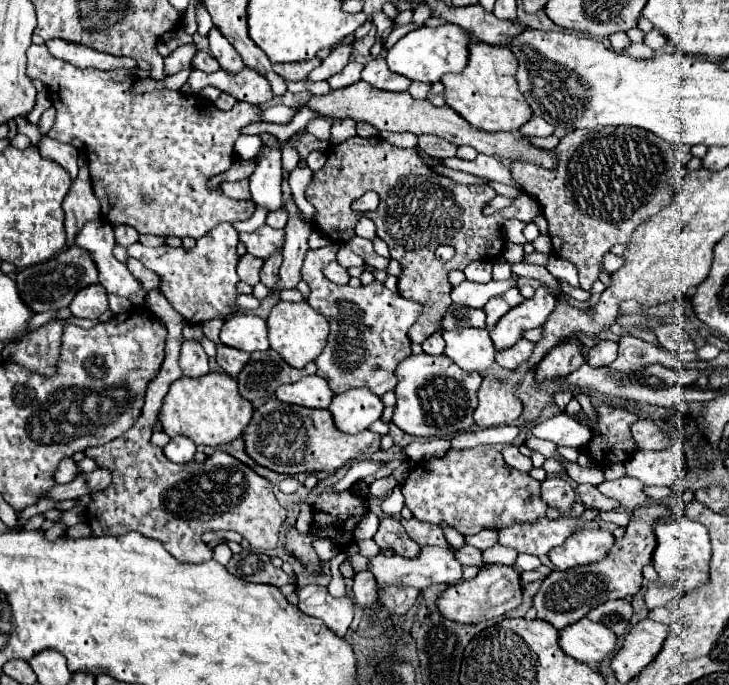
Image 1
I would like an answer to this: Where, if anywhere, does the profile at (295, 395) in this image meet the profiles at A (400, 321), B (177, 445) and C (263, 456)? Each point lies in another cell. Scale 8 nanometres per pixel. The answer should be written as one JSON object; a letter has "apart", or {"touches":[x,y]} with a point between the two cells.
{"A":{"touches":[327,383]},"B":"apart","C":{"touches":[300,404]}}

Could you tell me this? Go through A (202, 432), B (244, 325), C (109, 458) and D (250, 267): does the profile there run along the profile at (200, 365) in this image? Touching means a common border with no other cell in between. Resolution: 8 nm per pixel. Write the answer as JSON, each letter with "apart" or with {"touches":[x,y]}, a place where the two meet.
{"A":{"touches":[197,377]},"B":"apart","C":{"touches":[179,357]},"D":"apart"}

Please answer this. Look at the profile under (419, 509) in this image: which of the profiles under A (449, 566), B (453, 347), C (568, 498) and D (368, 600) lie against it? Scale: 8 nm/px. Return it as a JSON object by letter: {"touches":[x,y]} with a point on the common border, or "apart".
{"A":"apart","B":"apart","C":{"touches":[541,496]},"D":"apart"}

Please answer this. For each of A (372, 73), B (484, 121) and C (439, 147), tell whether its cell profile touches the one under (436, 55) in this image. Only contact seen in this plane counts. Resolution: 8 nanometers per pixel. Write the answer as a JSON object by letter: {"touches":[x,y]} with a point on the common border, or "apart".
{"A":{"touches":[396,73]},"B":{"touches":[463,67]},"C":"apart"}

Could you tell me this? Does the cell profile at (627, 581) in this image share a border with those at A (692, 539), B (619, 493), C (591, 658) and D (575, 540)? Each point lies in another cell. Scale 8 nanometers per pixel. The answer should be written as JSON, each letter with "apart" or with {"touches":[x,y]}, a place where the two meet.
{"A":{"touches":[656,542]},"B":{"touches":[640,506]},"C":{"touches":[573,622]},"D":{"touches":[589,562]}}

